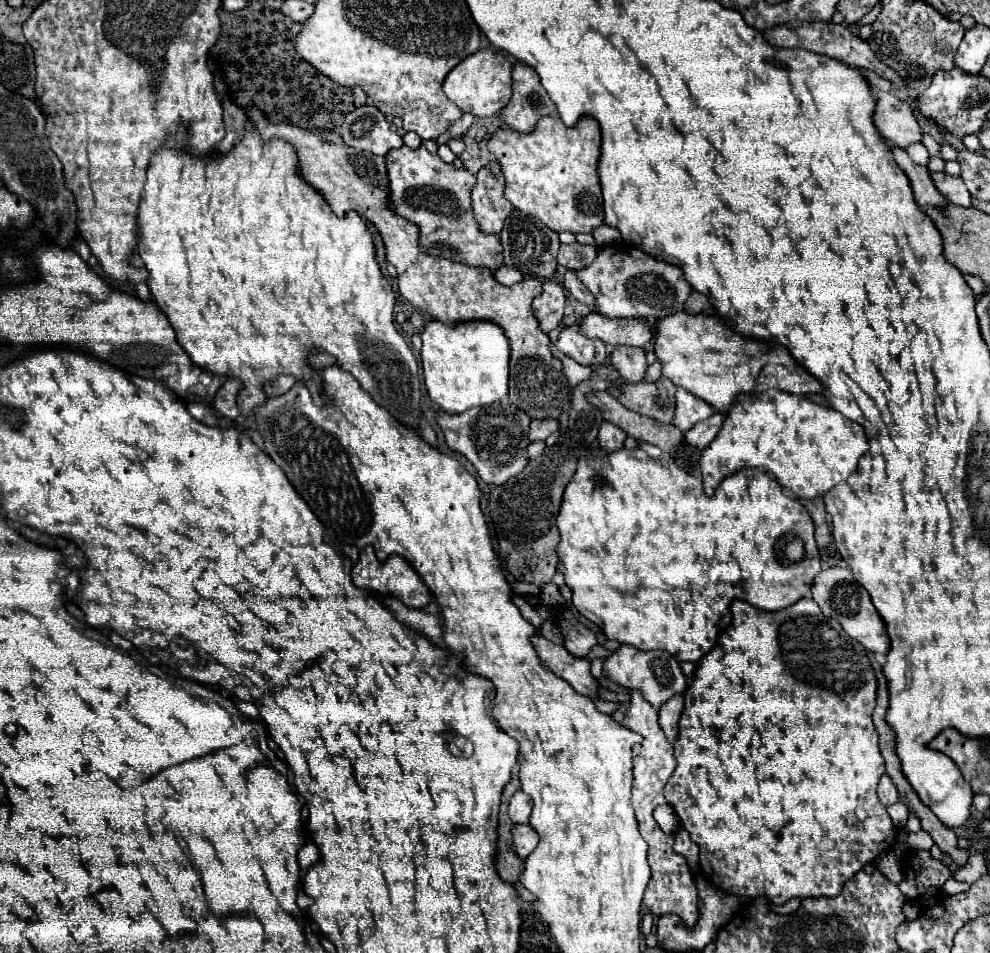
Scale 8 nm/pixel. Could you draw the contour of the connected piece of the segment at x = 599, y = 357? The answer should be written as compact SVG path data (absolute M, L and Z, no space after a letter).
M578 325L566 327L560 333L556 347L580 365L596 367L606 361L606 345L600 339L590 339L590 337L580 335Z

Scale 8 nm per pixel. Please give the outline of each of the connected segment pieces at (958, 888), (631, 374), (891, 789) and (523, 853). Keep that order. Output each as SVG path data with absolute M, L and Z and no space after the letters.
M946 881L944 887L942 887L942 893L944 893L946 897L952 897L952 895L964 893L964 891L968 891L968 889L970 889L968 883L960 883L960 881Z
M630 345L614 347L610 361L612 361L612 365L616 365L616 369L620 371L624 381L642 381L644 371L648 367L646 357L644 357L644 349L630 347Z
M884 775L878 783L878 799L884 807L890 807L898 801L898 791L896 791L896 787L888 775Z
M514 825L512 837L514 837L514 849L520 859L526 859L530 851L534 851L534 847L538 845L538 833L530 825Z

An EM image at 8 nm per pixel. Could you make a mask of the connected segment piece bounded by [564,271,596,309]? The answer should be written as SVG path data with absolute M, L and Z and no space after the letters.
M566 271L566 275L564 275L564 287L568 289L568 293L570 293L578 303L588 305L590 309L596 309L596 301L594 301L594 297L592 297L592 293L580 283L580 279L574 277L572 271Z

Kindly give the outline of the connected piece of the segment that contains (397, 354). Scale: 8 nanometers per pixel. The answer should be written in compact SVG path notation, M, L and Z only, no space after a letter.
M246 123L246 137L226 155L216 157L194 157L186 151L182 151L186 143L186 131L184 127L174 129L174 137L164 143L164 147L152 157L152 163L148 167L148 181L142 191L140 199L140 211L138 211L138 227L140 227L140 243L138 243L138 255L142 257L144 265L150 271L148 277L148 287L158 303L160 311L166 313L170 325L176 331L176 339L182 345L182 349L188 353L192 363L196 363L200 369L210 371L214 375L226 375L232 379L238 379L242 383L242 389L238 391L236 405L242 417L252 417L254 409L264 405L268 401L268 395L264 391L264 385L270 379L276 379L278 375L292 375L296 381L304 381L308 391L312 393L312 399L318 407L326 407L326 401L322 397L322 379L316 367L310 367L308 355L310 349L320 349L322 353L330 353L336 359L336 365L342 371L348 371L360 387L384 409L392 413L392 417L420 433L420 419L422 419L422 407L420 407L420 381L418 381L418 363L416 357L412 355L408 343L404 337L398 333L394 325L394 303L396 297L392 293L392 287L388 279L380 273L380 267L376 263L374 255L374 243L372 235L362 221L362 217L354 211L350 211L344 219L338 219L324 197L320 197L318 191L314 191L308 183L304 183L296 175L296 151L292 149L290 143L284 143L282 139L272 139L272 141L262 141L260 135L252 129L250 123Z

